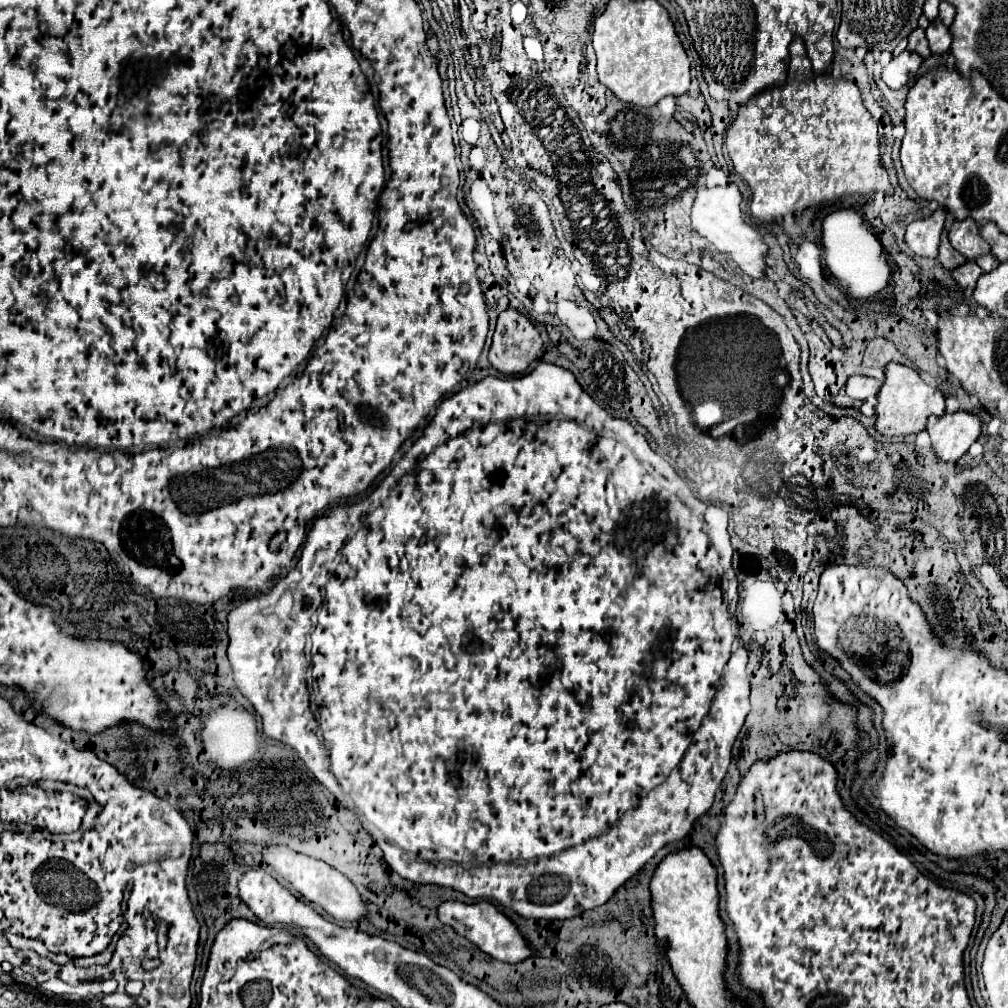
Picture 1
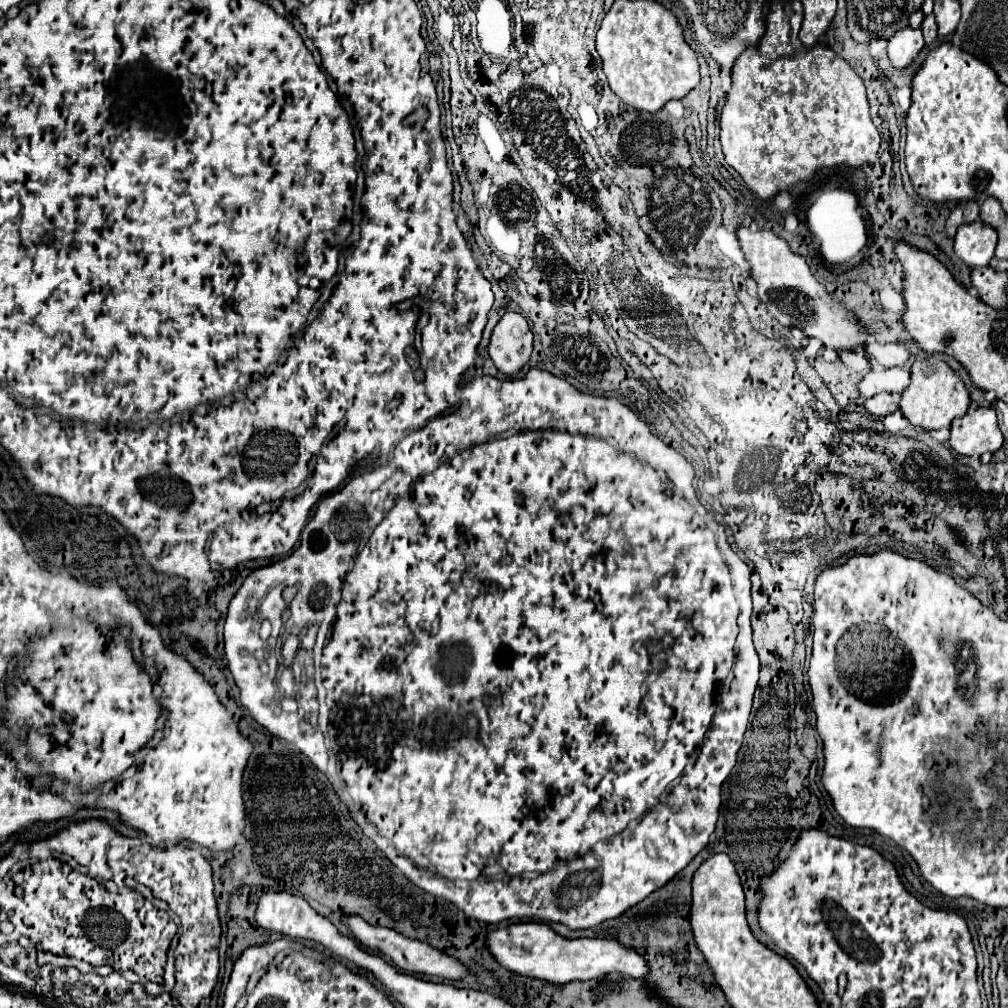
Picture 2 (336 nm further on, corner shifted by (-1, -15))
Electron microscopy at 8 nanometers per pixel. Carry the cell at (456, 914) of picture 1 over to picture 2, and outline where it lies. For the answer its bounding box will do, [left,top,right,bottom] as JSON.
[487,923,649,983]

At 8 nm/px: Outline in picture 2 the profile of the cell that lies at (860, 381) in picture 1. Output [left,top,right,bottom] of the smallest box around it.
[865,393,901,417]

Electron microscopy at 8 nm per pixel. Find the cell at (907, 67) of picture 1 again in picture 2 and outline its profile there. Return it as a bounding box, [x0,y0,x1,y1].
[889,27,923,69]

